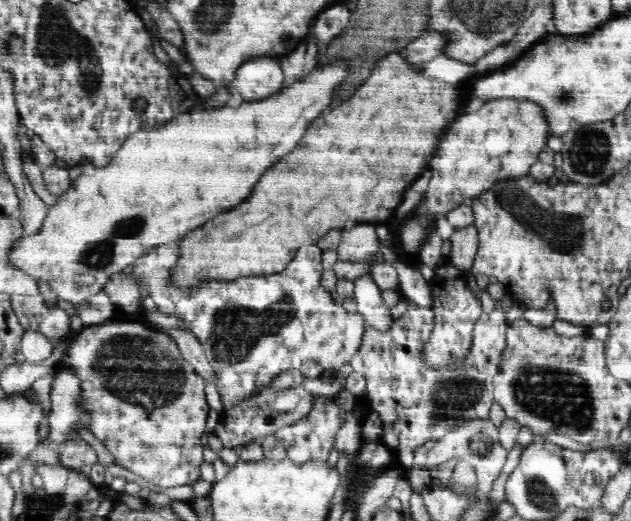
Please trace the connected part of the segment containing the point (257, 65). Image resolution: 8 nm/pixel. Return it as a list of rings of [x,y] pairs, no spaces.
[[[268,57],[252,58],[235,70],[230,86],[246,102],[276,95],[284,86],[278,63]]]

